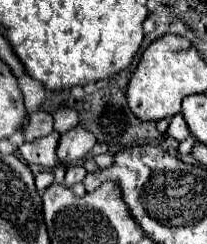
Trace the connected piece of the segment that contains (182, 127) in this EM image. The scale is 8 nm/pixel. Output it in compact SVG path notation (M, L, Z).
M177 113L177 115L171 119L169 129L167 129L167 135L171 135L171 137L177 139L177 141L183 141L183 139L189 137L189 127L187 127L187 123L185 123L185 119L183 119L181 113Z

